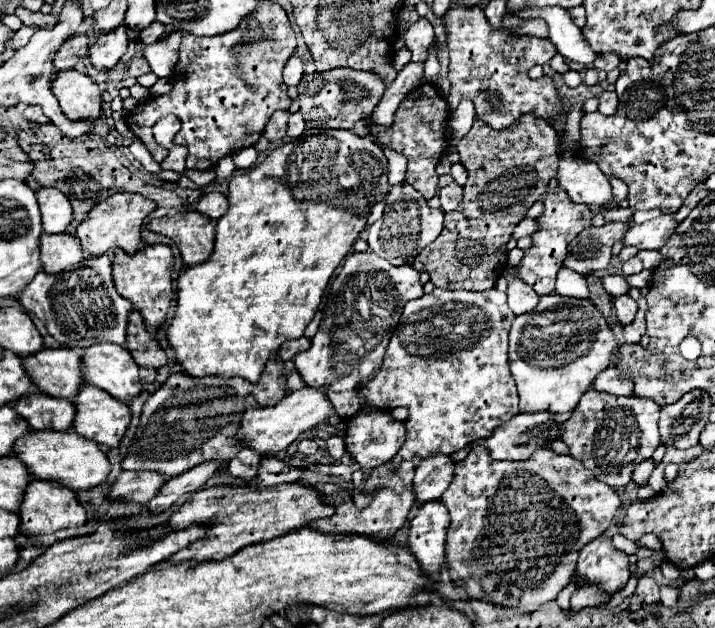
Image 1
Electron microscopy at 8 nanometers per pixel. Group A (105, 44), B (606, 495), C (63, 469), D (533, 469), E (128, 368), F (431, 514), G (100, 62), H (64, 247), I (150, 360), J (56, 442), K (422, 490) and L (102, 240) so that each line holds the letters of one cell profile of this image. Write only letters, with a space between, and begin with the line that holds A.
A G
B D
C J
E
F
H
I
K
L

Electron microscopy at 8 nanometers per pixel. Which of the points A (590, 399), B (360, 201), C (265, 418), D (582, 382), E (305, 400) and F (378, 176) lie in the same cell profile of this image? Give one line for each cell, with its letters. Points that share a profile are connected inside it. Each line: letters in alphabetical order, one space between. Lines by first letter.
A
B F
C E
D

